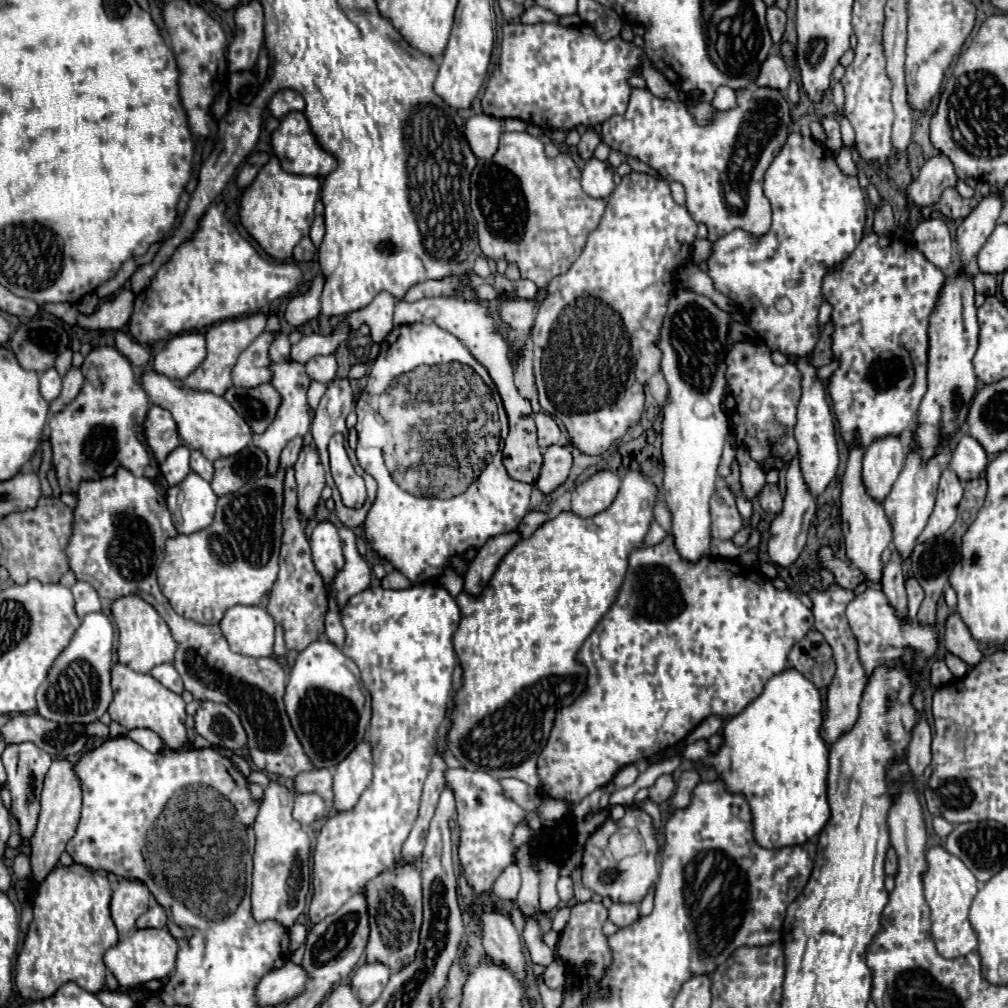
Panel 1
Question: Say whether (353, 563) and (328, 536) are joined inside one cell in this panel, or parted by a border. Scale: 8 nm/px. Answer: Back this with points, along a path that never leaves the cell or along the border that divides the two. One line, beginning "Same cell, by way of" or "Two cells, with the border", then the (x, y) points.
Two cells, with the border (328, 589), (330, 588), (330, 585), (332, 584), (332, 579), (336, 576), (336, 573), (344, 566), (342, 540), (339, 536), (338, 525)

